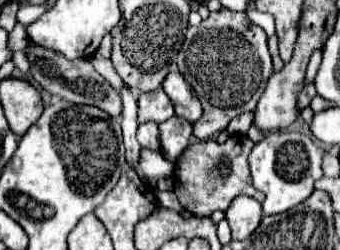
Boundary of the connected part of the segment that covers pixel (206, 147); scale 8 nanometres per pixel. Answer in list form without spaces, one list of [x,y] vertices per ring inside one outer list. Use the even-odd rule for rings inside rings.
[[[243,133],[229,135],[225,144],[218,144],[215,140],[208,139],[189,145],[185,149],[187,155],[183,155],[183,165],[179,171],[175,169],[175,177],[173,177],[175,179],[174,192],[179,203],[183,205],[183,209],[187,209],[189,213],[193,213],[197,217],[209,217],[217,209],[225,211],[237,195],[249,195],[249,197],[255,197],[257,201],[263,201],[263,193],[257,191],[251,183],[249,165],[247,165],[247,155],[253,149],[253,145],[255,143]],[[222,155],[227,155],[231,159],[231,177],[227,177],[227,179],[217,175],[216,171],[216,165]]]

